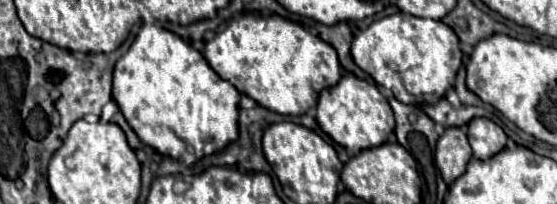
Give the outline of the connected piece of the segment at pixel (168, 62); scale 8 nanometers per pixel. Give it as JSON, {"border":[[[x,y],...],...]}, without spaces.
{"border":[[[149,23],[143,25],[129,51],[117,61],[112,96],[137,137],[157,153],[191,165],[237,141],[241,93],[223,81],[179,35]]]}

